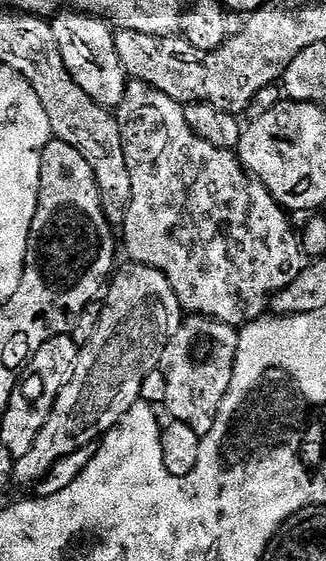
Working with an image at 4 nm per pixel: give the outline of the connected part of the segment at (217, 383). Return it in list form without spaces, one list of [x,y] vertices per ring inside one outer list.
[[[190,314],[181,324],[175,345],[168,347],[161,358],[159,370],[165,374],[167,383],[164,410],[169,410],[176,422],[191,425],[191,429],[195,429],[195,433],[202,437],[215,425],[215,417],[223,405],[223,397],[227,397],[227,389],[231,385],[231,377],[235,369],[237,333],[238,328],[221,323],[217,319],[208,319],[206,315]]]

